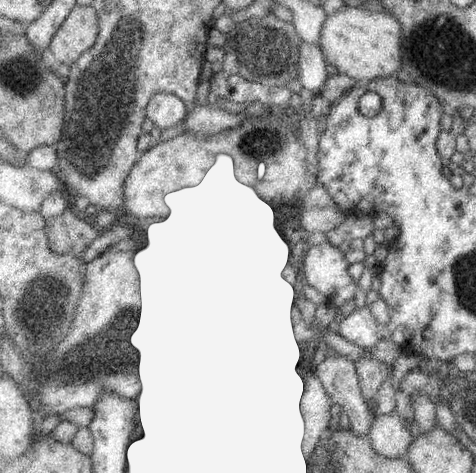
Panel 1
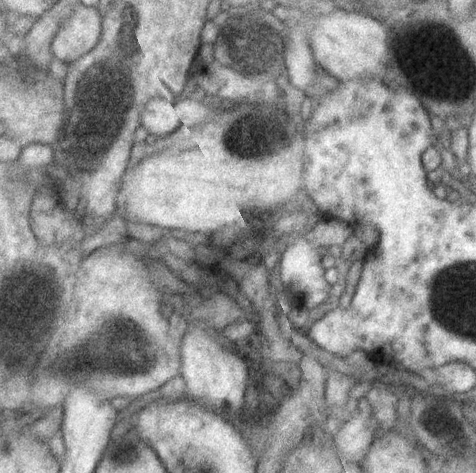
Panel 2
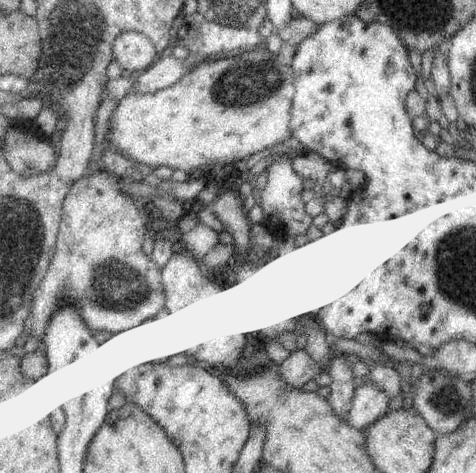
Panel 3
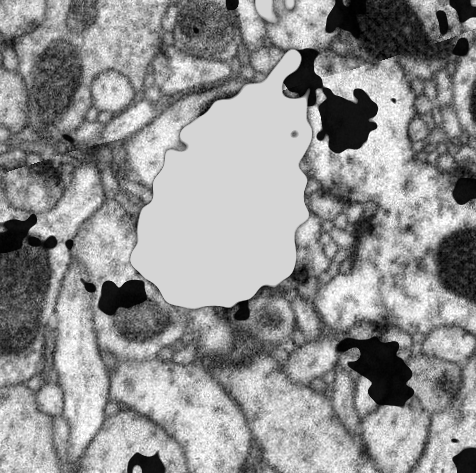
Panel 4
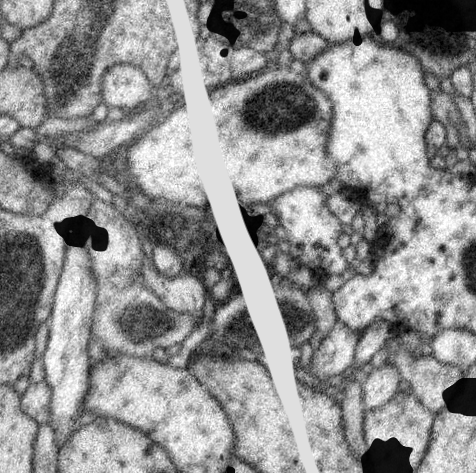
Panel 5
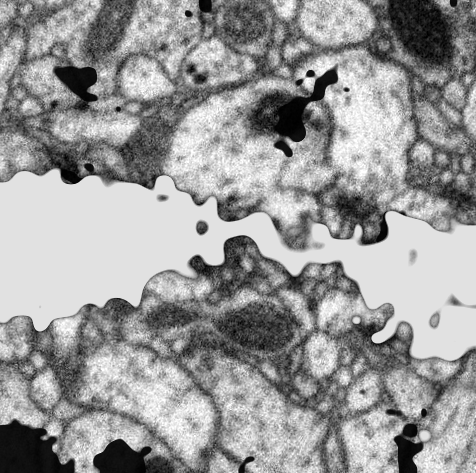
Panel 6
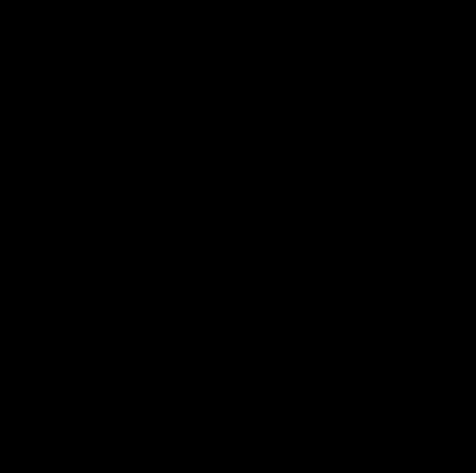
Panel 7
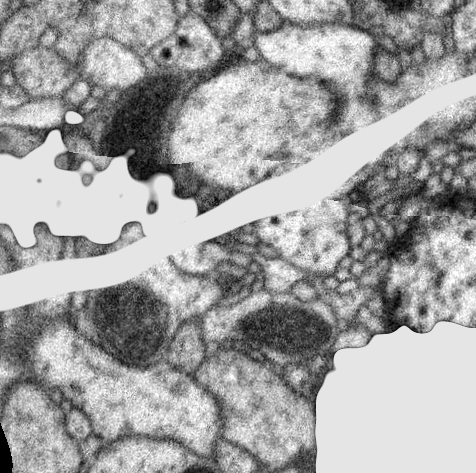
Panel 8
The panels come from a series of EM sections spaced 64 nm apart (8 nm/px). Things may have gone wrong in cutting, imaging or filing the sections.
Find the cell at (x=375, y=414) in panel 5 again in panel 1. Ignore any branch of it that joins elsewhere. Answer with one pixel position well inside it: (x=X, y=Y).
(x=435, y=456)

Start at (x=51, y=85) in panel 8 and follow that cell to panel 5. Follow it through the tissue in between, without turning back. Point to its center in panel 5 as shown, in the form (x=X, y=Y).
(x=19, y=92)

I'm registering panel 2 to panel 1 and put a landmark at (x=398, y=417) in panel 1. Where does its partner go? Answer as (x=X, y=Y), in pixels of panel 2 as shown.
(x=361, y=425)

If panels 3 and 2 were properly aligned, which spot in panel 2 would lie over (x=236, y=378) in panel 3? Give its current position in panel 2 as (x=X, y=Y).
(x=239, y=417)

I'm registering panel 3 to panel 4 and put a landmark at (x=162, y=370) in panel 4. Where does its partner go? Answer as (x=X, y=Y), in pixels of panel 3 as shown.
(x=165, y=369)

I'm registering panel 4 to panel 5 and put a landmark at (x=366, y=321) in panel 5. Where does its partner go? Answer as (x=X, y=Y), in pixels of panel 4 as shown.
(x=352, y=319)

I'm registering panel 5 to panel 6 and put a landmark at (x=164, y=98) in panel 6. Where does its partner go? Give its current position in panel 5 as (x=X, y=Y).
(x=147, y=104)

